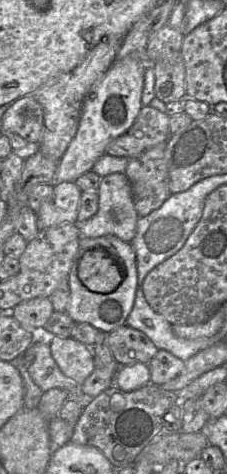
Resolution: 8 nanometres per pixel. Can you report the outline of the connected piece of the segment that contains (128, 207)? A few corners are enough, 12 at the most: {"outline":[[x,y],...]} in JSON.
{"outline":[[124,173],[101,177],[98,210],[75,222],[80,238],[130,243],[139,216]]}

